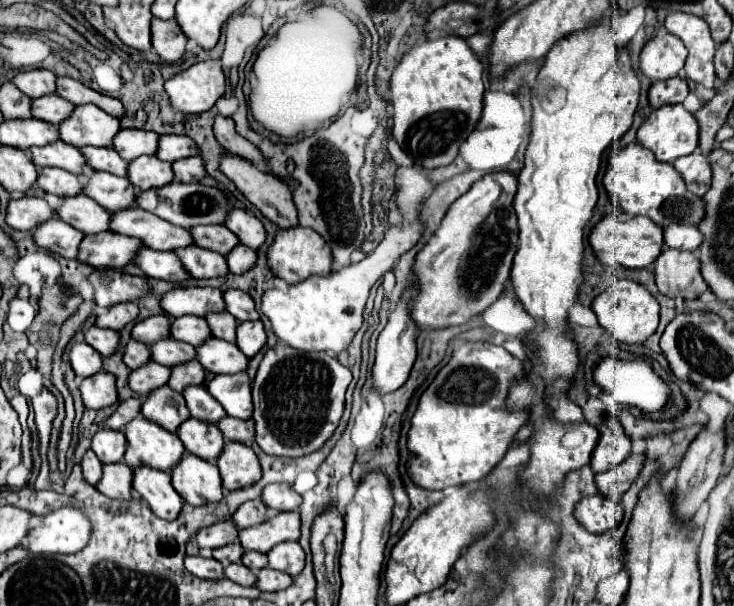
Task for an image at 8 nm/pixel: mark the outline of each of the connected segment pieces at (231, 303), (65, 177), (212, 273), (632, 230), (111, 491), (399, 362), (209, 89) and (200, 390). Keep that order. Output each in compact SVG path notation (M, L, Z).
M236 289L224 291L224 305L226 305L226 311L232 313L238 321L258 319L258 311L254 307L254 301L244 291L236 291Z
M58 167L38 169L38 185L46 193L54 193L58 197L68 197L68 195L80 193L78 177L66 169L58 169Z
M190 245L190 247L176 249L174 253L180 257L186 273L192 275L194 279L224 277L228 273L228 265L226 265L224 255L220 255L216 251L208 251L208 249Z
M604 217L594 229L592 229L592 247L600 261L604 263L618 263L628 269L646 269L656 263L664 249L664 235L662 229L652 223L652 219L644 217L632 217L628 221L614 221L614 217Z
M106 463L102 467L102 479L96 489L110 499L130 499L132 469L124 463Z
M400 299L396 311L388 319L388 325L378 337L376 361L372 367L372 389L376 389L380 395L388 395L398 387L402 387L410 375L414 359L416 359L416 327L412 327L408 311L404 311L404 301Z
M202 61L176 73L164 83L170 105L186 115L204 113L224 95L224 73L220 61Z
M188 385L184 391L182 391L186 403L188 403L188 409L190 409L190 415L200 419L200 421L208 421L208 423L218 423L226 411L220 407L220 403L206 391L204 385Z

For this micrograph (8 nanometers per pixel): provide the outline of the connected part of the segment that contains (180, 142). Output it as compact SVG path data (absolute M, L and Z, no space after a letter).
M162 135L158 139L156 157L162 161L172 163L172 161L192 157L192 155L198 155L196 143L192 143L192 139L188 139L186 135Z

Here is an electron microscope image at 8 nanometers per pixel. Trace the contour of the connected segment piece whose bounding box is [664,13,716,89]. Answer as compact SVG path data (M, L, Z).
M670 13L664 21L668 33L680 37L688 49L688 59L684 65L686 77L694 83L702 83L704 87L714 87L716 73L714 73L714 51L716 45L708 31L708 23L702 17L690 13Z

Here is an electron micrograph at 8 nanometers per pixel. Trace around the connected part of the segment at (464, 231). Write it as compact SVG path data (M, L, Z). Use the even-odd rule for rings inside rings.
M508 171L482 177L450 205L440 227L418 251L410 273L416 295L408 301L418 331L464 325L500 297L518 251L518 223L512 207L516 187L518 179Z

